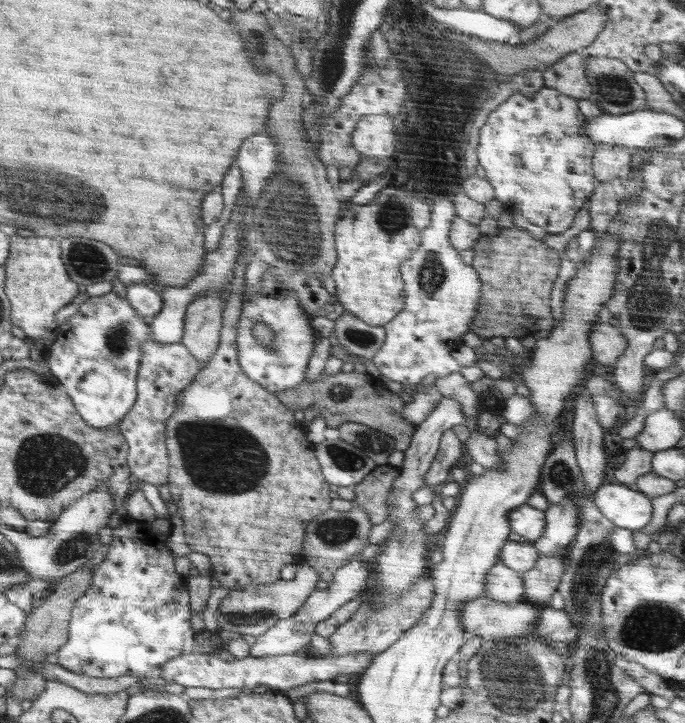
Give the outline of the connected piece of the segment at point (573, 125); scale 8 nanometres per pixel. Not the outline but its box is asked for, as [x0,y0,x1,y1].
[475,87,598,235]

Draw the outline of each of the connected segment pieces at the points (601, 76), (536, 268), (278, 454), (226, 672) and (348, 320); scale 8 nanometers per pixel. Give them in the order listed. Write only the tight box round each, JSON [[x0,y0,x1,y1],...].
[[586,54,649,115],[469,225,560,339],[167,235,332,592],[160,652,376,691],[334,311,385,360]]

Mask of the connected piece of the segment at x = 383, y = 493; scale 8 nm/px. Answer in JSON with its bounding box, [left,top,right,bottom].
[353,465,401,525]

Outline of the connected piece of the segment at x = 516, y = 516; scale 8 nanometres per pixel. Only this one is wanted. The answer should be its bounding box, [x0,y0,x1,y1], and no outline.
[507,504,547,542]

